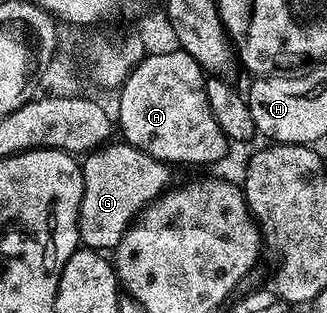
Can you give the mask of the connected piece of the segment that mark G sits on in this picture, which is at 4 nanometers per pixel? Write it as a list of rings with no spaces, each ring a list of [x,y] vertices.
[[[117,141],[117,146],[105,144],[83,159],[84,187],[80,205],[80,240],[87,249],[101,252],[115,251],[128,227],[156,198],[173,185],[169,163],[154,160],[146,152],[129,146],[127,142]]]

